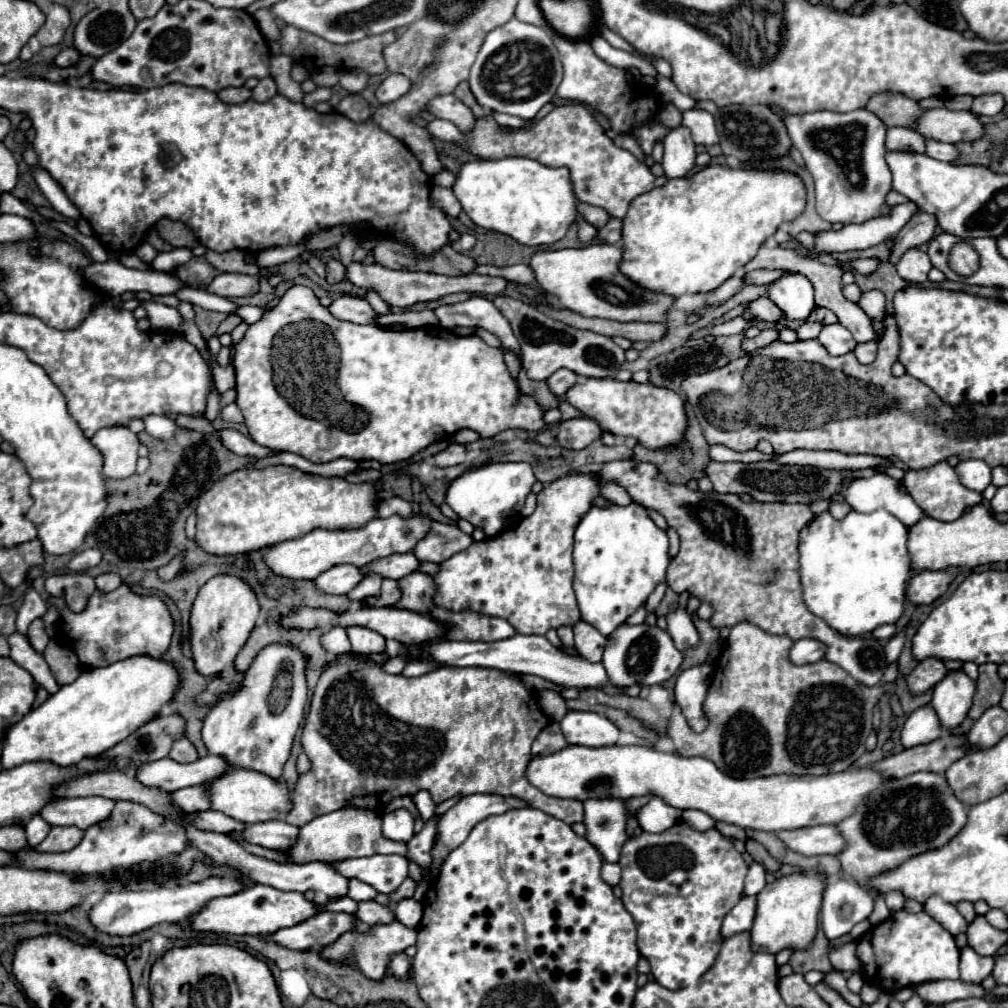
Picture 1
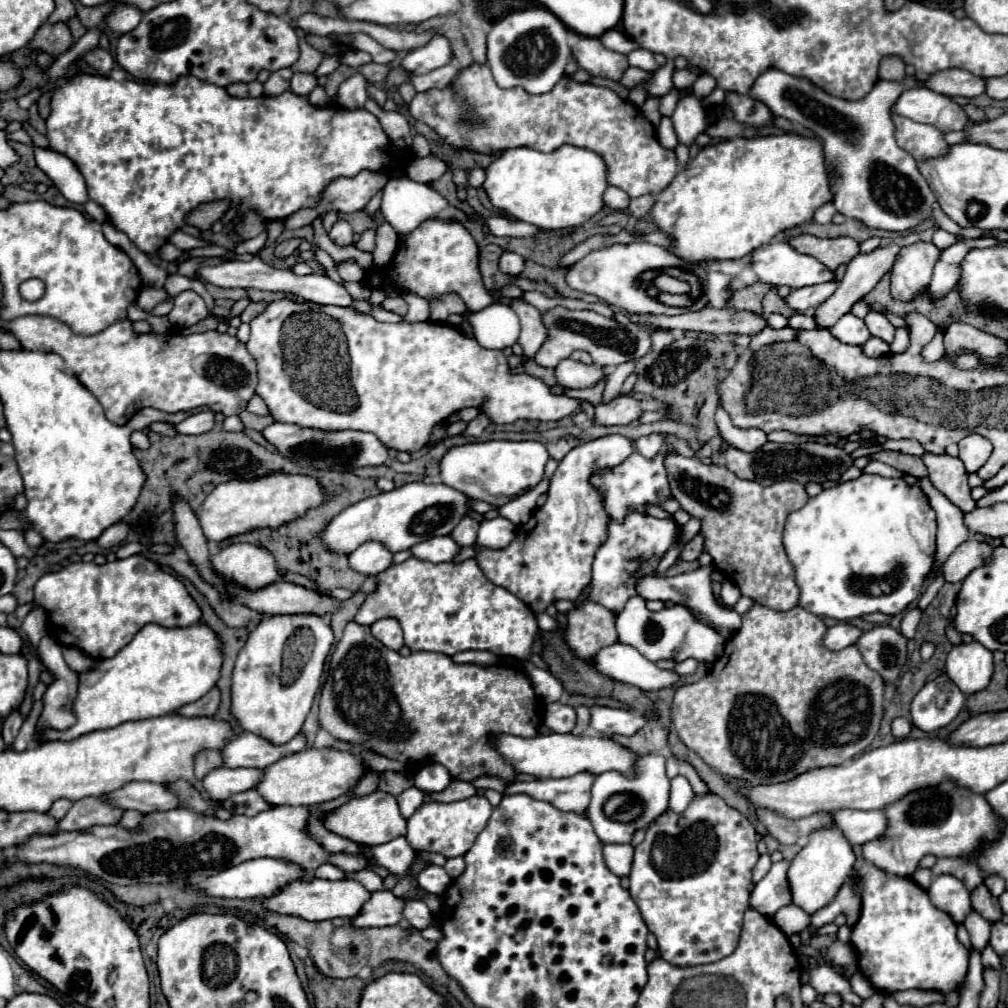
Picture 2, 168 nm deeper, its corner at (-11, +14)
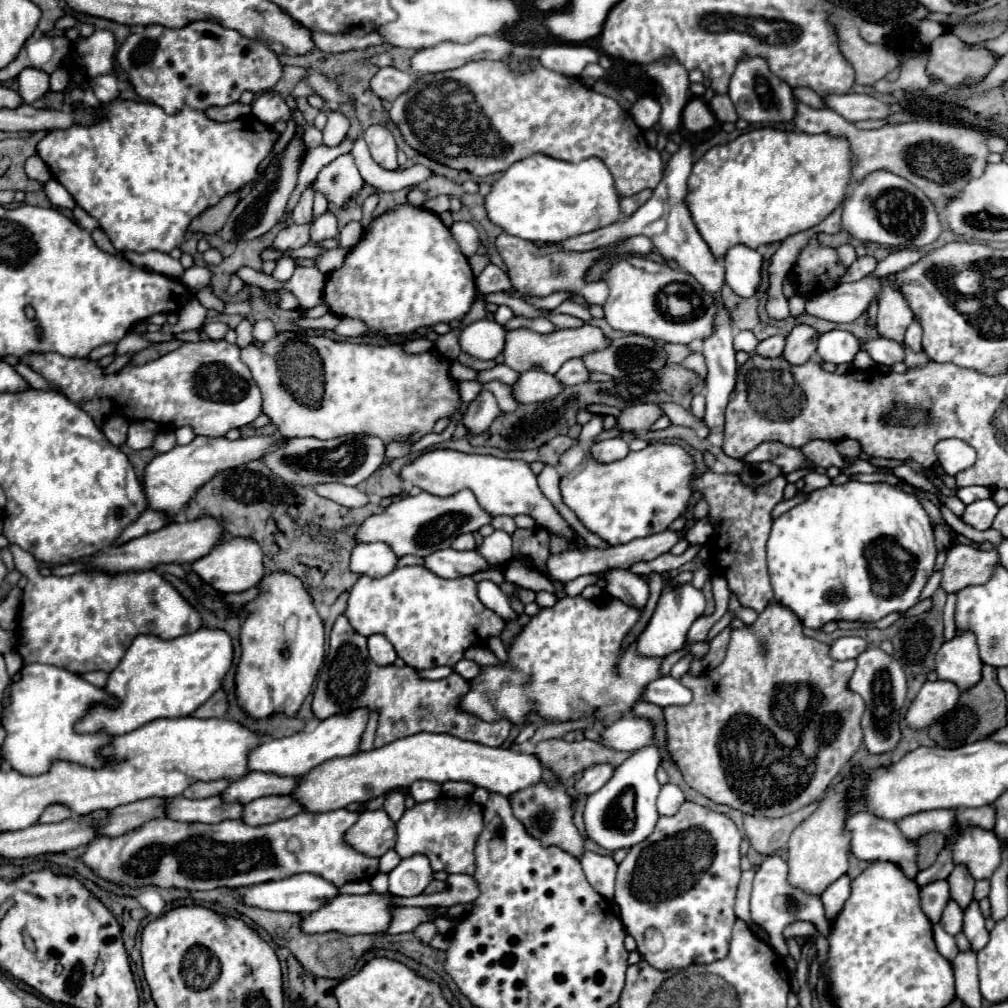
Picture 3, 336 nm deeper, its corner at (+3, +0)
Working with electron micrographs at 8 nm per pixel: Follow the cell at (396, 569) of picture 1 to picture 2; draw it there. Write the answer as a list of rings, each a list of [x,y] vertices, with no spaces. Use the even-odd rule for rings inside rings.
[[[430,537],[430,541],[422,541],[412,547],[412,555],[430,563],[444,563],[452,561],[460,553],[460,545],[448,537]]]

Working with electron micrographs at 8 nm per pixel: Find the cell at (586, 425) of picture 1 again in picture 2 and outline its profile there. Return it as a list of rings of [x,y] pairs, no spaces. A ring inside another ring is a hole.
[[[620,395],[610,403],[596,405],[596,425],[628,425],[642,417],[642,403],[632,395]]]

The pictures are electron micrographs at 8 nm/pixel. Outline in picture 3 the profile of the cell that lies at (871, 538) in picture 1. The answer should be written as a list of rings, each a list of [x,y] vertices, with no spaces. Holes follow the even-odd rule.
[[[848,481],[812,491],[804,503],[774,519],[768,539],[768,573],[774,599],[788,607],[804,627],[822,629],[830,621],[872,623],[888,613],[910,609],[934,571],[936,555],[930,517],[914,495],[888,483]]]

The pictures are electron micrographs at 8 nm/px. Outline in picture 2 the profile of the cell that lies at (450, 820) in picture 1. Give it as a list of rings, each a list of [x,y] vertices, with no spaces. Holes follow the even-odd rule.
[[[576,773],[564,779],[534,779],[524,783],[512,783],[506,793],[526,793],[534,799],[548,801],[560,811],[584,813],[590,803],[590,785],[594,777],[590,773]]]

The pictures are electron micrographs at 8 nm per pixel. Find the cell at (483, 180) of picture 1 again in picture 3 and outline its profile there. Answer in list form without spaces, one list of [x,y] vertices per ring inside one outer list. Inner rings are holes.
[[[536,153],[516,161],[492,183],[490,193],[484,197],[484,207],[488,219],[508,235],[526,241],[556,243],[616,223],[622,217],[618,201],[614,179],[600,159],[566,163]]]

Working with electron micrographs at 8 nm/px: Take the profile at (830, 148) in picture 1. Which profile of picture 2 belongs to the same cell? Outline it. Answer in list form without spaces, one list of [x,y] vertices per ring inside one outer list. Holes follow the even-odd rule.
[[[766,69],[766,73],[758,75],[758,81],[750,87],[750,97],[758,97],[774,115],[786,117],[790,121],[798,121],[804,127],[812,129],[814,135],[824,139],[824,153],[826,163],[836,169],[838,177],[832,181],[834,199],[832,205],[846,217],[862,221],[866,227],[884,229],[884,231],[908,231],[924,223],[932,215],[932,207],[936,203],[936,197],[932,189],[928,187],[926,179],[918,171],[916,159],[898,147],[894,139],[894,123],[892,123],[892,111],[890,107],[896,103],[902,91],[926,85],[928,89],[948,95],[948,97],[978,97],[986,91],[986,79],[974,77],[972,73],[966,73],[964,69],[944,69],[942,73],[934,73],[934,77],[928,77],[928,81],[920,81],[916,75],[906,77],[906,81],[878,81],[874,89],[860,101],[846,101],[828,95],[824,89],[818,89],[814,83],[806,81],[804,77],[790,77],[788,73],[782,73],[780,69]]]

